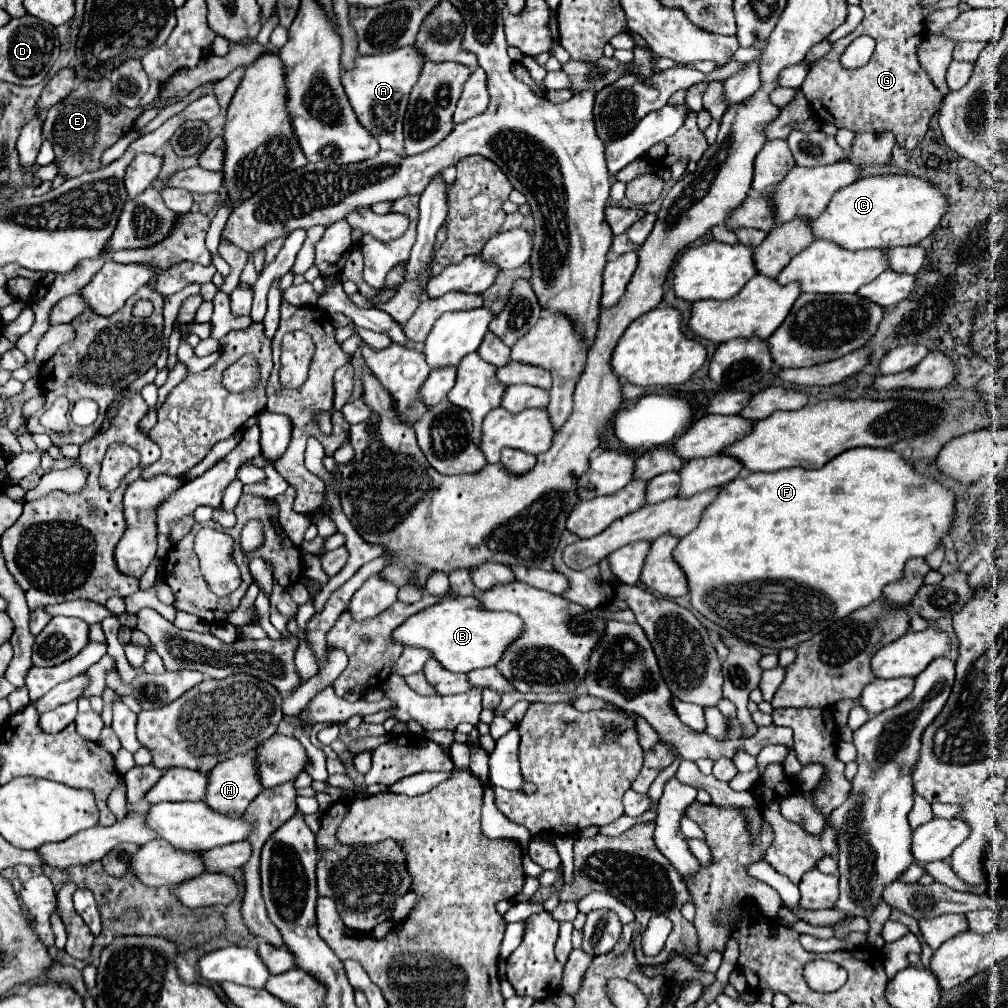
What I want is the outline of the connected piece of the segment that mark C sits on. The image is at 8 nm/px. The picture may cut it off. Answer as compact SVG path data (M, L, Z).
M871 176L837 190L825 212L811 222L811 232L815 238L829 240L845 250L913 246L935 230L945 210L947 198L917 176Z

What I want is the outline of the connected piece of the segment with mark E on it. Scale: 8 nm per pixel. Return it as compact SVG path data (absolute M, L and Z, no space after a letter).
M109 80L79 84L79 88L55 104L43 120L43 138L53 144L59 176L75 178L87 170L97 170L101 166L101 154L131 130L139 112L141 108L129 110L115 100Z

